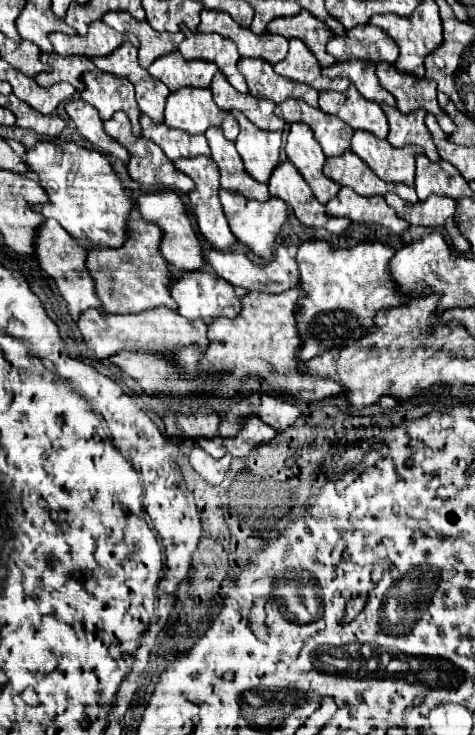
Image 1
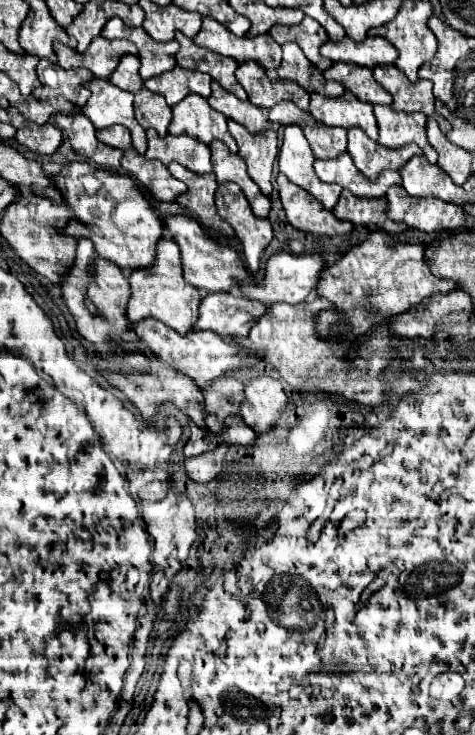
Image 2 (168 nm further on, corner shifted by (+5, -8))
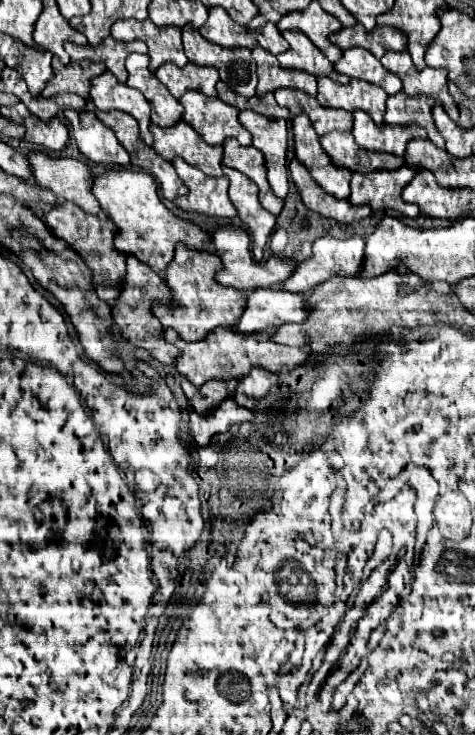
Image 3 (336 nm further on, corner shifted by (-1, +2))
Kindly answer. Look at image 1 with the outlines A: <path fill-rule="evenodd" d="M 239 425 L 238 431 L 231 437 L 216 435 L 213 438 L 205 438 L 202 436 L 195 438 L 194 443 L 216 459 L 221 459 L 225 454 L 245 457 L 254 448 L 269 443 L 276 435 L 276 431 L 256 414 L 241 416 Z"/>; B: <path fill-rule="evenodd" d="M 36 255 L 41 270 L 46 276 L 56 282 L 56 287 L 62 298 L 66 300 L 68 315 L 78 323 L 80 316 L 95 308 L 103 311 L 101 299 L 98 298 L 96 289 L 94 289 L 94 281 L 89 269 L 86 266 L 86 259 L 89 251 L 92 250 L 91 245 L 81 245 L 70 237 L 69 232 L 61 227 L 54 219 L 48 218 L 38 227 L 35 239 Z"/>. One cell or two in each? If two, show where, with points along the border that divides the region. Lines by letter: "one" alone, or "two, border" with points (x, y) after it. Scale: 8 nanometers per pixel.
A: one
B: one

